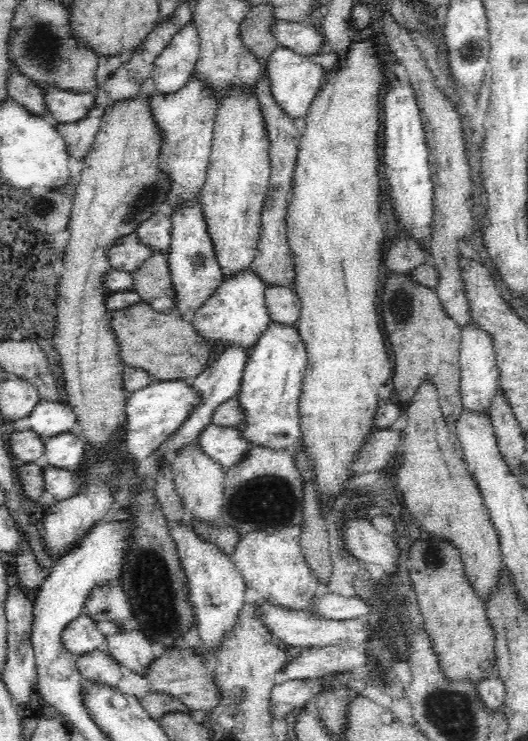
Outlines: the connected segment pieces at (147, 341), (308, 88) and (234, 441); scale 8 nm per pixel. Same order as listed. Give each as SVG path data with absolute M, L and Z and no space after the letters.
M140 301L124 310L110 311L112 327L120 343L120 355L126 365L146 369L158 380L184 377L192 380L198 376L214 355L214 343L201 336L192 321L187 321L180 311L158 312L152 305Z
M278 45L278 48L272 52L266 60L267 71L271 79L273 94L276 101L285 108L285 110L297 119L303 118L309 114L310 106L319 96L323 88L323 78L328 74L322 64L312 62L311 54L302 54L287 48L286 45Z
M208 424L198 437L204 453L227 469L240 464L253 444L242 435L238 427L219 427Z

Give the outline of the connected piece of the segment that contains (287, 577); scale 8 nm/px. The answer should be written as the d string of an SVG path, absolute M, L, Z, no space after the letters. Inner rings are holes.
M301 525L267 530L254 530L243 534L232 554L235 565L243 575L248 588L252 587L276 607L306 610L322 592L319 577L313 573L301 546Z

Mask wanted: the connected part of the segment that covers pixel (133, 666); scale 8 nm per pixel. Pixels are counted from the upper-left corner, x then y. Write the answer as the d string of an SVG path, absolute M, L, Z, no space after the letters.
M136 630L118 631L106 638L108 654L118 663L140 677L148 677L151 665L158 655L154 654L150 641Z

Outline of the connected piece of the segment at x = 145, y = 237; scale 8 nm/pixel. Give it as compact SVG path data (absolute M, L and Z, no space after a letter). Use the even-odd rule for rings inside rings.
M156 212L150 220L142 222L136 228L138 238L142 243L150 245L154 251L168 251L172 242L171 215Z

